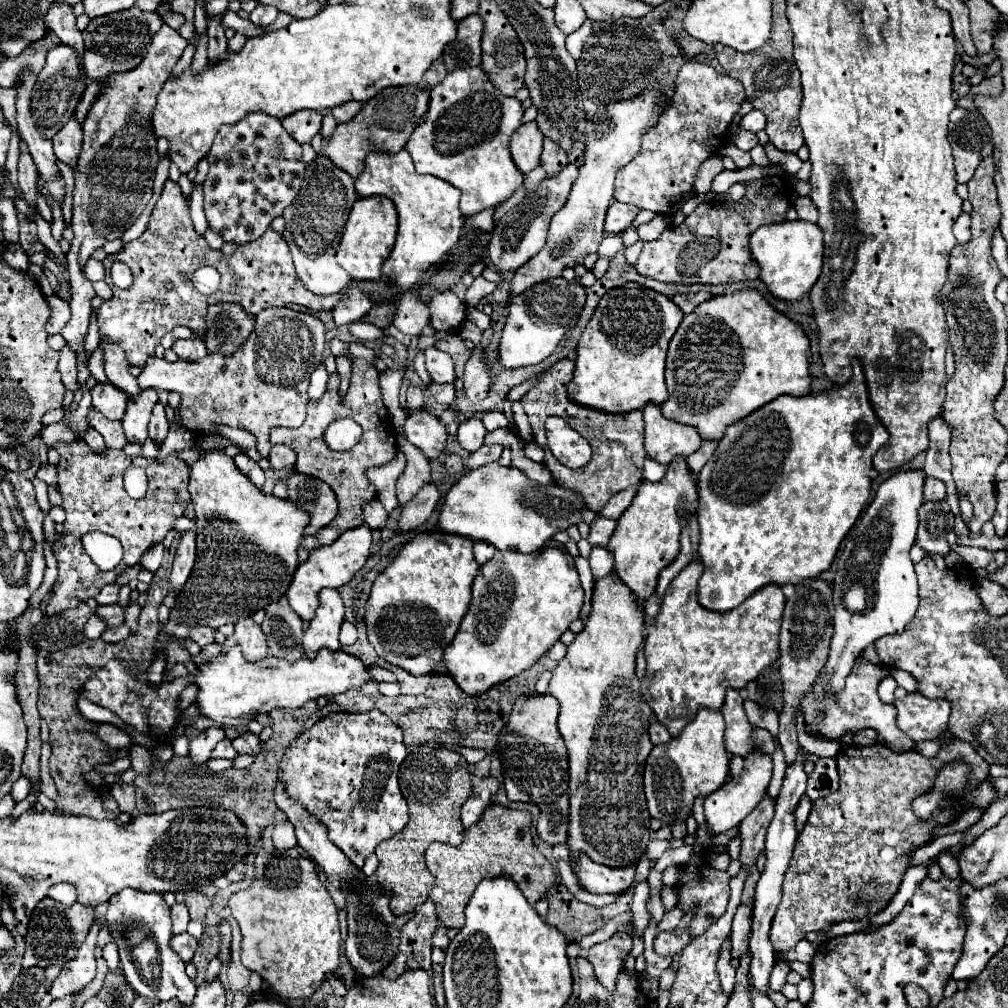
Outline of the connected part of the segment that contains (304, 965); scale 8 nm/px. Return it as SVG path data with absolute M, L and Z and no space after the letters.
M260 851L254 883L230 897L232 917L242 931L244 967L256 971L282 999L316 993L328 973L340 963L338 909L308 859L282 859Z

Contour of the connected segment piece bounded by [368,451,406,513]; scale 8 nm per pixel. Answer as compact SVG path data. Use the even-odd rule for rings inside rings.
M398 451L390 463L376 467L376 469L368 469L368 479L370 479L370 483L376 485L378 499L382 501L382 505L388 513L396 507L394 485L396 485L398 475L404 471L404 467L406 467L406 455L402 451Z

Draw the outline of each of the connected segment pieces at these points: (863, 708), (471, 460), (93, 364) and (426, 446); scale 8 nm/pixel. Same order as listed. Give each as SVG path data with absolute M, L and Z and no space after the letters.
M858 655L850 675L846 677L846 685L840 693L830 695L828 687L826 687L826 681L814 683L812 689L804 695L804 701L800 701L800 711L804 715L804 723L806 723L808 733L812 733L812 735L816 733L822 739L842 741L842 735L856 733L856 731L862 731L862 729L870 727L878 733L880 745L888 745L896 753L912 751L914 741L908 739L896 727L896 707L890 705L890 703L884 703L878 697L878 685L888 675L890 675L890 669L886 665L874 665L874 663L866 661L862 655Z
M484 445L484 447L480 447L478 451L470 453L470 457L468 457L468 467L470 467L470 469L478 469L480 465L498 461L502 449L504 449L502 445Z
M96 349L92 359L90 359L90 373L96 379L96 383L106 383L106 375L104 375L104 369L102 369L102 351L100 349Z
M428 410L416 411L406 419L404 429L408 441L416 445L430 463L438 461L440 453L446 449L448 431L436 415L432 415Z

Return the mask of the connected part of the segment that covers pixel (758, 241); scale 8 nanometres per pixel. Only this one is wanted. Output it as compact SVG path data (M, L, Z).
M782 221L774 225L764 225L756 229L750 237L750 255L758 263L760 275L768 291L782 301L796 301L802 295L808 295L822 271L824 259L824 241L822 231L808 221Z

